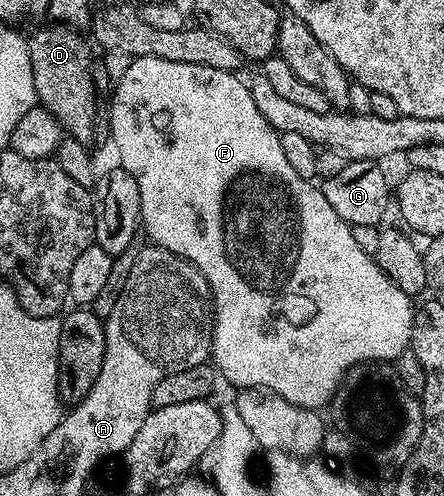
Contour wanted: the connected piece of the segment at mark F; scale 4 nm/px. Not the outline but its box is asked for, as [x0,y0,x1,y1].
[110,56,414,409]

